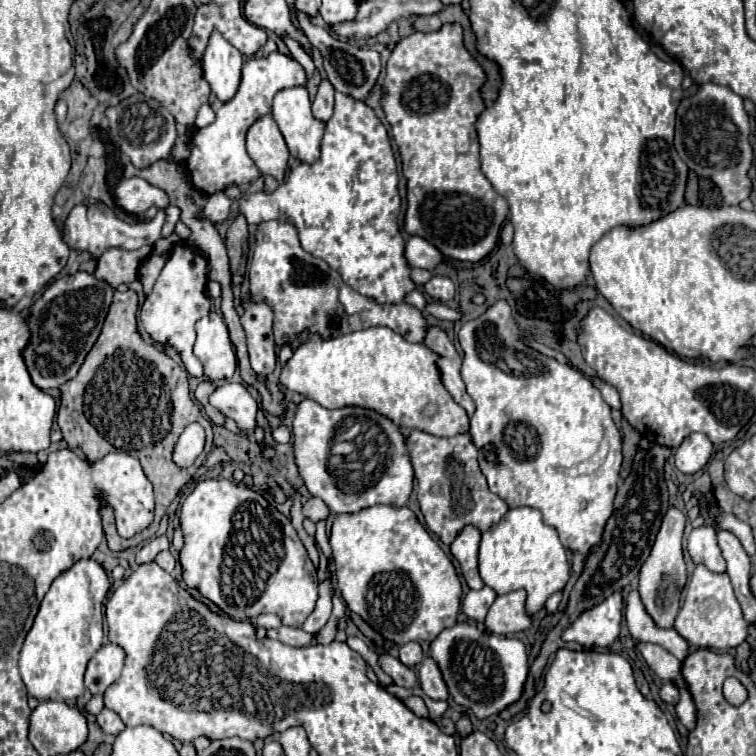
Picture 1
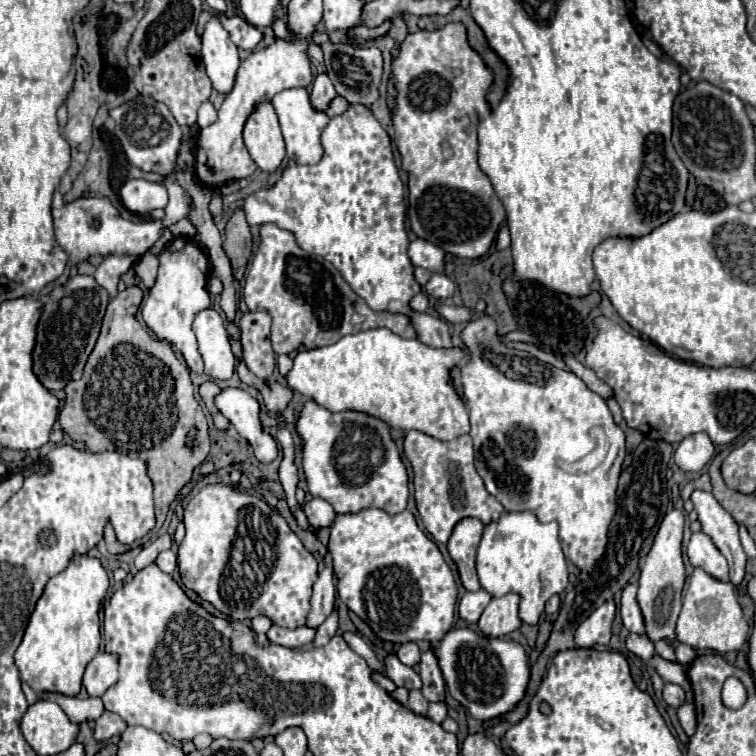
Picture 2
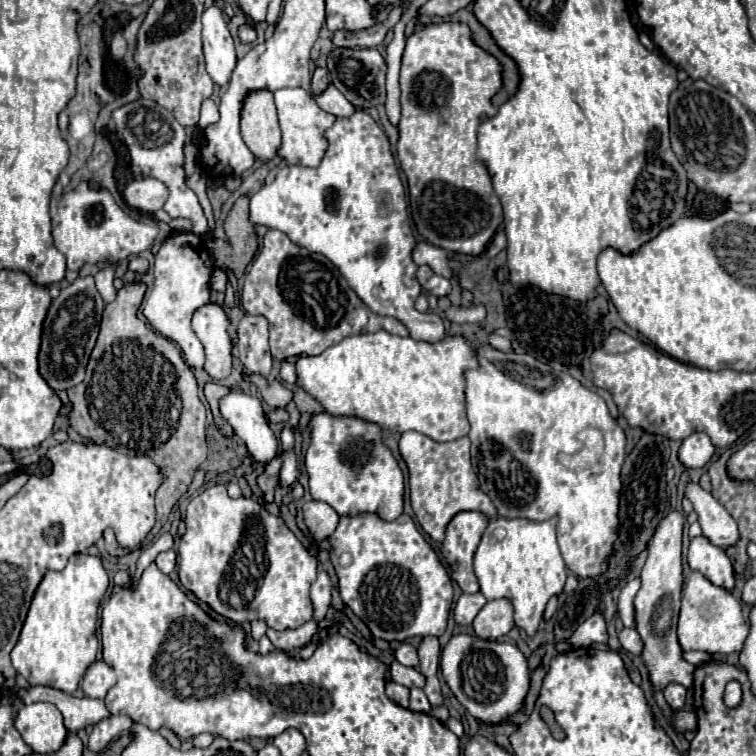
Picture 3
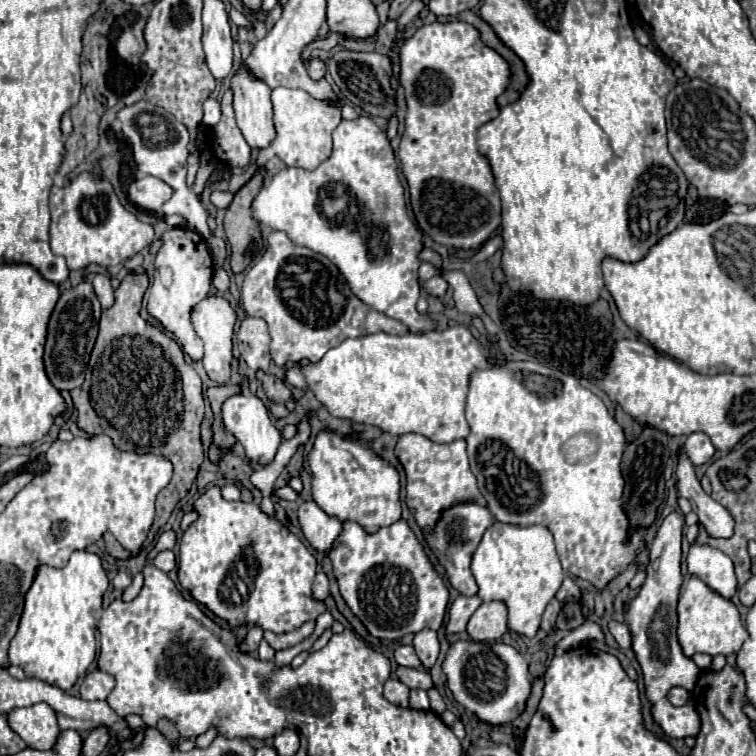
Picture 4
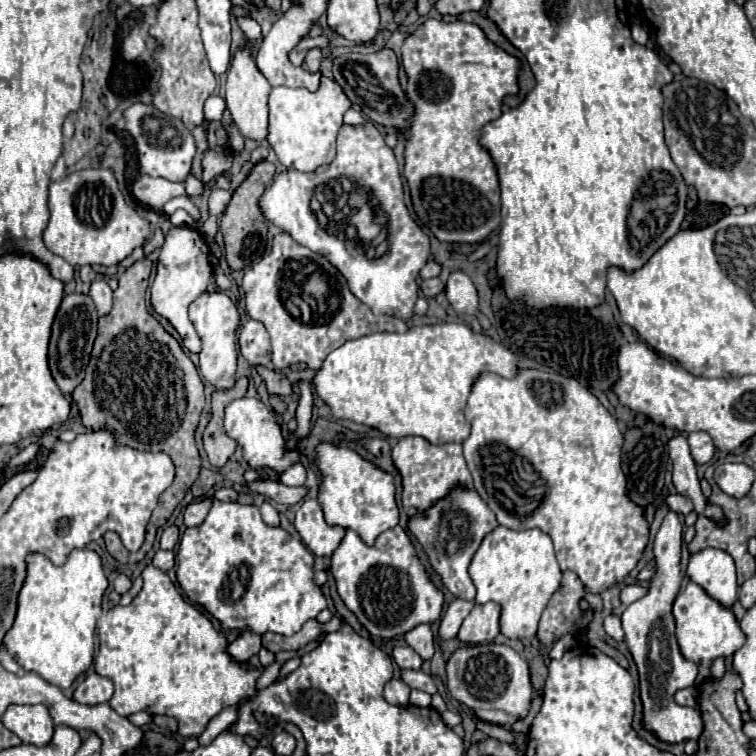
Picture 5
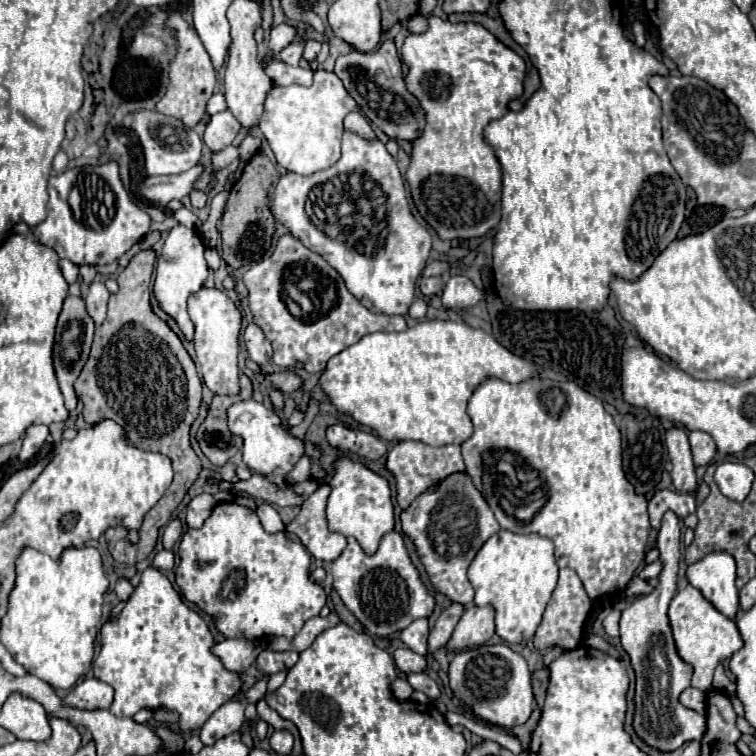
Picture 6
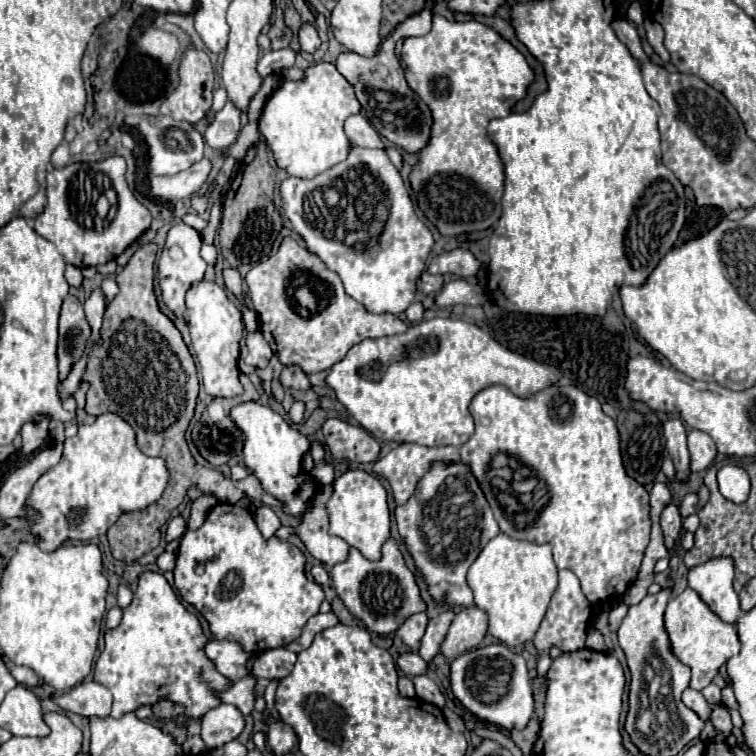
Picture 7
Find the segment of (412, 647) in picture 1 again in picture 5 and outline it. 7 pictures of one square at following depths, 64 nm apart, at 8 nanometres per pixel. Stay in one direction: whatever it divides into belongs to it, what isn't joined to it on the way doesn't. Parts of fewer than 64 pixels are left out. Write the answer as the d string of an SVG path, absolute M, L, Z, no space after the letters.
M402 646L402 648L394 648L392 652L394 662L402 668L402 670L420 670L424 660L410 648L410 646Z

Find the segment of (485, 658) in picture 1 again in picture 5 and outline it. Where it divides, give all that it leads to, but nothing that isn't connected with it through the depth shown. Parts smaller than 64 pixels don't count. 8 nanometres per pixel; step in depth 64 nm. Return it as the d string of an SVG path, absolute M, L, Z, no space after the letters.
M506 644L460 646L446 662L446 674L448 674L450 694L458 702L472 708L476 716L484 722L510 728L514 722L526 718L530 710L534 690L530 684L528 662Z

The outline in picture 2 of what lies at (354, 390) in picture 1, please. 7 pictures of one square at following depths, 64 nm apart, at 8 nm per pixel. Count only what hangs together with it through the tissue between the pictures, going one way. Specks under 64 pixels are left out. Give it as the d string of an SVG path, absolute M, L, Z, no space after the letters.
M376 328L376 330L348 334L340 338L336 344L324 348L298 352L294 358L294 368L290 370L286 380L292 390L312 398L314 402L318 402L330 412L356 410L368 416L376 416L378 420L384 420L390 428L418 430L436 440L454 440L470 432L464 400L452 382L452 368L462 364L464 358L466 352L460 346L432 348L422 344L420 340L400 338L388 328Z

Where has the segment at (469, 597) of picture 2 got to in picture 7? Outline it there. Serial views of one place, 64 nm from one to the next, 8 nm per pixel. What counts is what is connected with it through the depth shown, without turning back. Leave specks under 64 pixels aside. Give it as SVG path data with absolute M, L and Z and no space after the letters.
M446 610L440 616L428 620L426 632L424 632L424 636L420 640L420 648L418 648L418 654L426 662L430 662L438 654L438 648L440 648L444 636L446 636L446 632L448 632L448 626L450 626L452 618L454 618L454 612L452 610Z

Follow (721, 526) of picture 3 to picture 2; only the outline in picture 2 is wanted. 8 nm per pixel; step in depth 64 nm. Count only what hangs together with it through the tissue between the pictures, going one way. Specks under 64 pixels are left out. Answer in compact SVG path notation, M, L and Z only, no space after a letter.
M694 490L690 500L694 502L694 510L698 512L698 520L702 524L702 532L706 532L718 550L726 556L730 564L730 580L732 584L740 584L746 568L746 554L740 546L738 524L736 520L718 504L718 500L704 490Z

